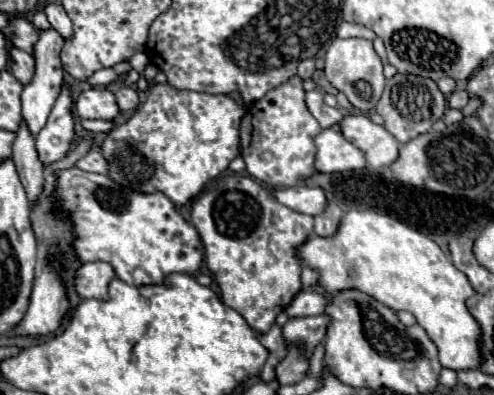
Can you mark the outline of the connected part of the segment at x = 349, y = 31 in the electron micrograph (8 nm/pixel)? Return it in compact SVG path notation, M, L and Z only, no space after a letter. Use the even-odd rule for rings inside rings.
M342 21L338 25L338 35L340 37L364 37L364 39L370 39L370 41L374 41L374 37L376 37L372 29L356 25L356 23L346 23L346 21Z

